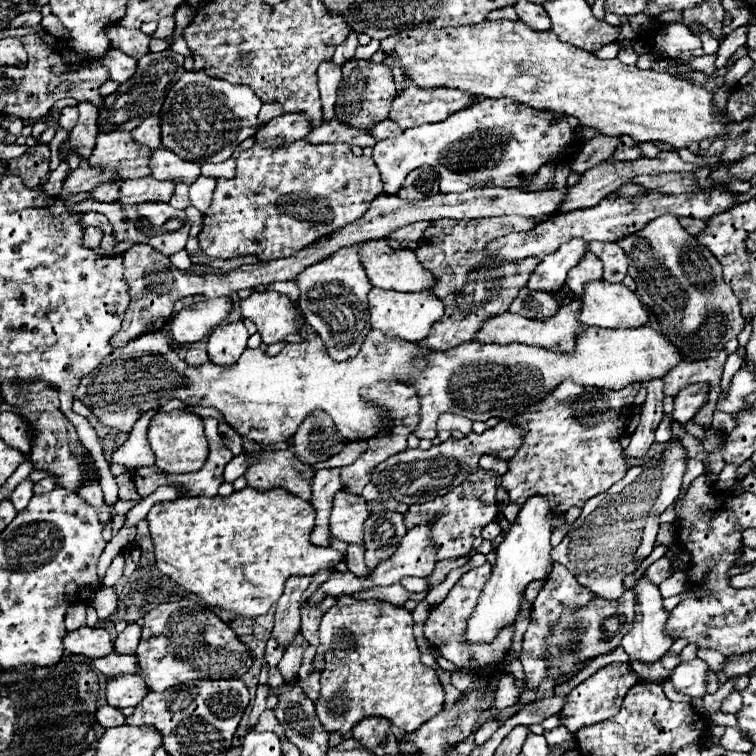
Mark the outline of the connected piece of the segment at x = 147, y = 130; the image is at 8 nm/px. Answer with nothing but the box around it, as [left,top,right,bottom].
[131,116,161,150]

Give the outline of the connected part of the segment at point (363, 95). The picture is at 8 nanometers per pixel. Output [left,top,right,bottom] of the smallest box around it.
[335,60,395,128]

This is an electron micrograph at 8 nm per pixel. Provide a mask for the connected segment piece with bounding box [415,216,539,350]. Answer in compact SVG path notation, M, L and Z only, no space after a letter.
M501 216L501 218L475 218L475 220L439 220L433 228L419 240L419 248L415 250L419 262L431 270L437 278L435 294L445 304L445 314L435 328L431 328L431 336L419 346L429 350L447 350L467 340L473 340L479 332L481 324L493 316L507 312L511 300L517 296L519 288L523 288L539 264L539 260L521 260L507 262L495 260L493 256L483 256L483 248L487 242L501 238L509 232L529 230L537 222L531 218L519 216Z

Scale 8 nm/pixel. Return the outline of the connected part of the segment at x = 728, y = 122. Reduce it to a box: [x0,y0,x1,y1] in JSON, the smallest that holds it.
[381,20,751,148]

